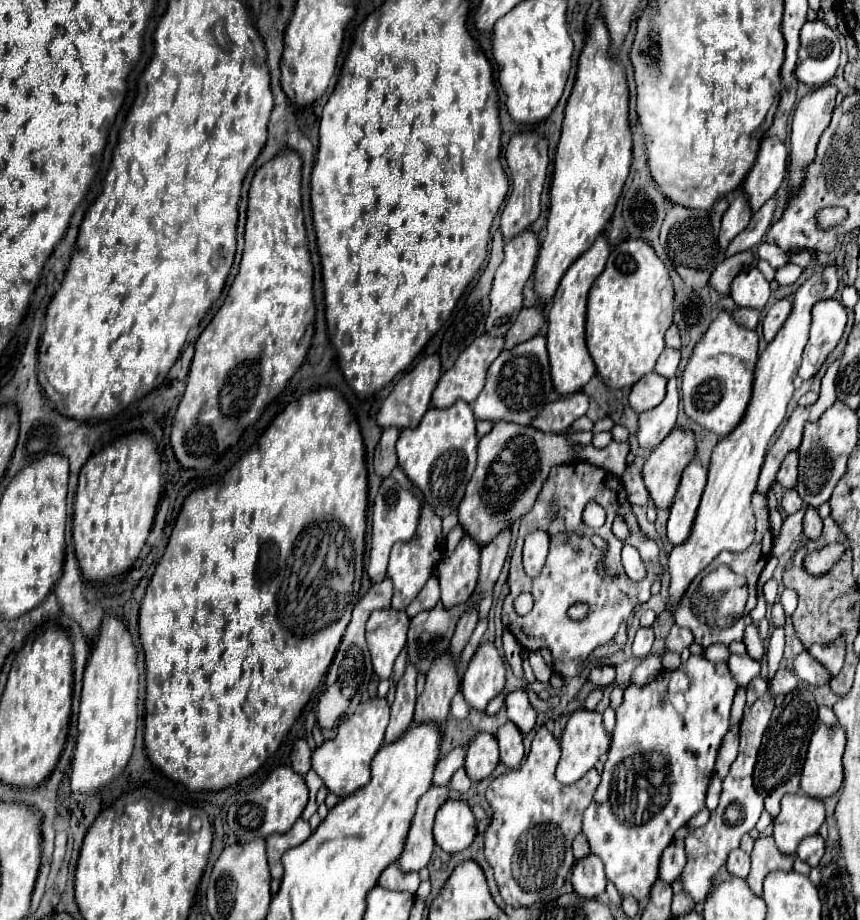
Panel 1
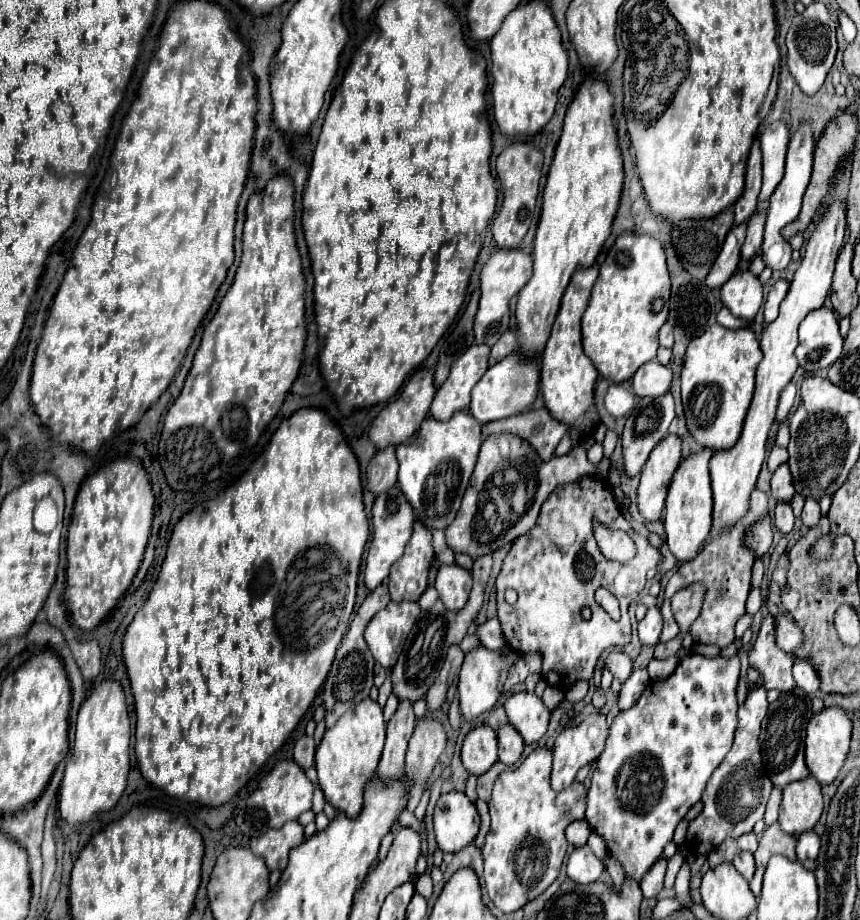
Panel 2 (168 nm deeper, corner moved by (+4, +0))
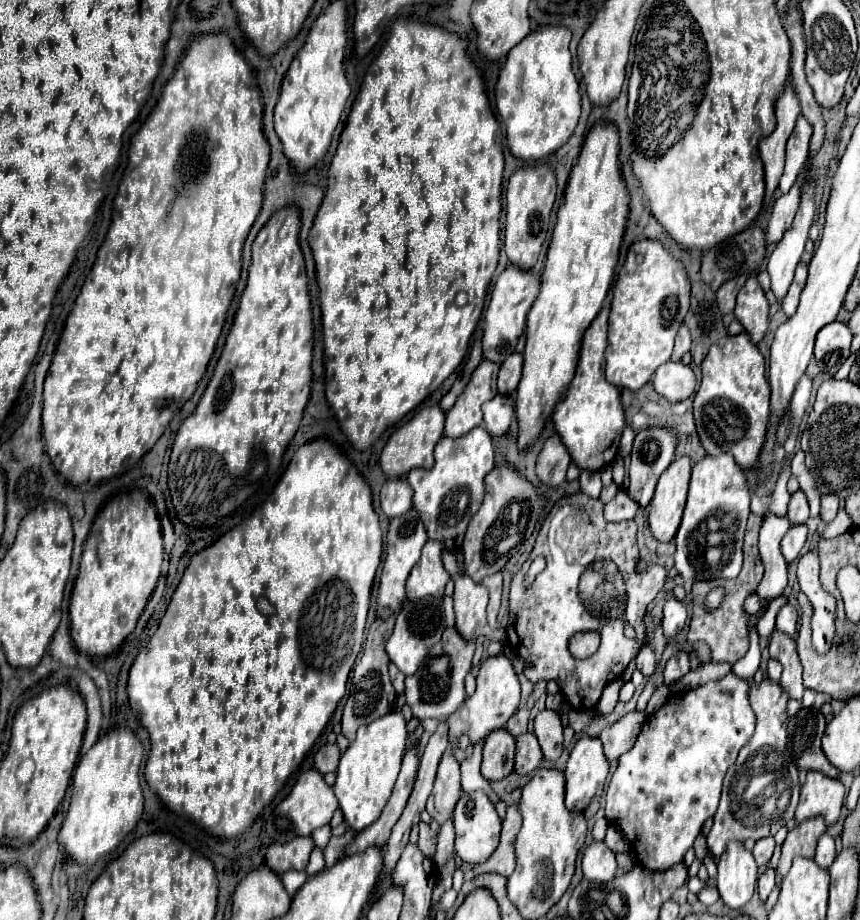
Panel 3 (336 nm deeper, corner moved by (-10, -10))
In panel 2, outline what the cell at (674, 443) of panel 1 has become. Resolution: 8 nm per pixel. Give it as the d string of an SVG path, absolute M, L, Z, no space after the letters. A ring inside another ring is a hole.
M676 435L664 437L664 441L660 441L660 445L656 445L656 449L650 453L650 459L642 469L636 503L646 521L662 519L670 479L682 459L680 443L682 441Z

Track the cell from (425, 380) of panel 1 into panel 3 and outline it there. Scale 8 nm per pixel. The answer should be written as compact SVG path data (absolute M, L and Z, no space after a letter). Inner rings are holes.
M430 405L430 407L420 409L420 413L416 413L410 421L406 421L402 427L398 427L390 435L386 447L380 455L382 471L388 477L402 477L414 467L430 467L430 463L434 463L434 455L432 455L434 447L436 447L438 439L444 435L444 419L446 419L446 413L438 405Z

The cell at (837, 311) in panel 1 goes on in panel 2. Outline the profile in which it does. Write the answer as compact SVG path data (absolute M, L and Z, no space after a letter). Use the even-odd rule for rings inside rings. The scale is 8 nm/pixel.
M832 309L810 311L800 323L800 345L796 347L800 367L806 373L830 367L842 353L842 341L838 317Z

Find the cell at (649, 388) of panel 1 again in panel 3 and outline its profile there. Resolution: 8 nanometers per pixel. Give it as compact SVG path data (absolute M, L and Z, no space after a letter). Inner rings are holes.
M668 361L656 369L654 391L666 401L684 401L696 387L696 375L690 365Z

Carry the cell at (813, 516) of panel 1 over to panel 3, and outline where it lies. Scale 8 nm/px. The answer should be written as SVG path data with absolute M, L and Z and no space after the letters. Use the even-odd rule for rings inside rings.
M824 495L822 507L820 507L820 519L824 523L830 523L838 513L838 497L836 495Z

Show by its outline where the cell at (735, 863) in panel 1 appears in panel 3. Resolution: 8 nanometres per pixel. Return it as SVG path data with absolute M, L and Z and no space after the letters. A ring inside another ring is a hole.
M768 867L758 877L758 893L760 893L760 899L766 901L768 895L772 893L772 889L774 889L774 869Z

